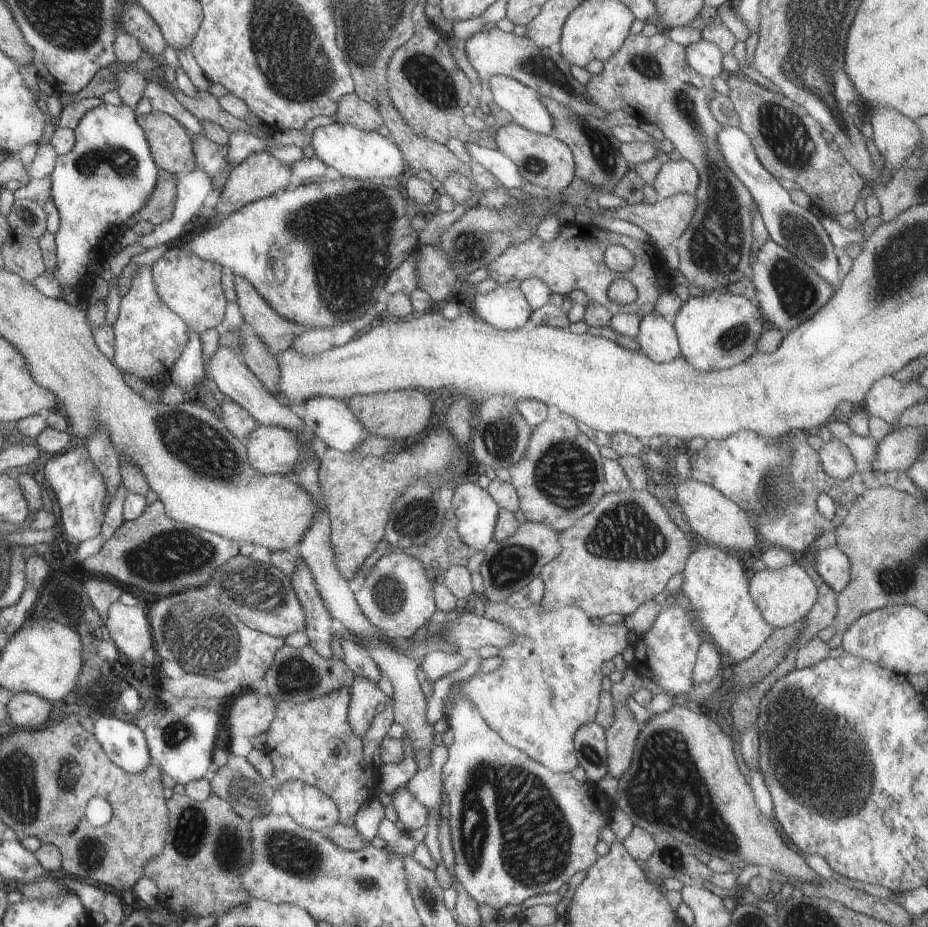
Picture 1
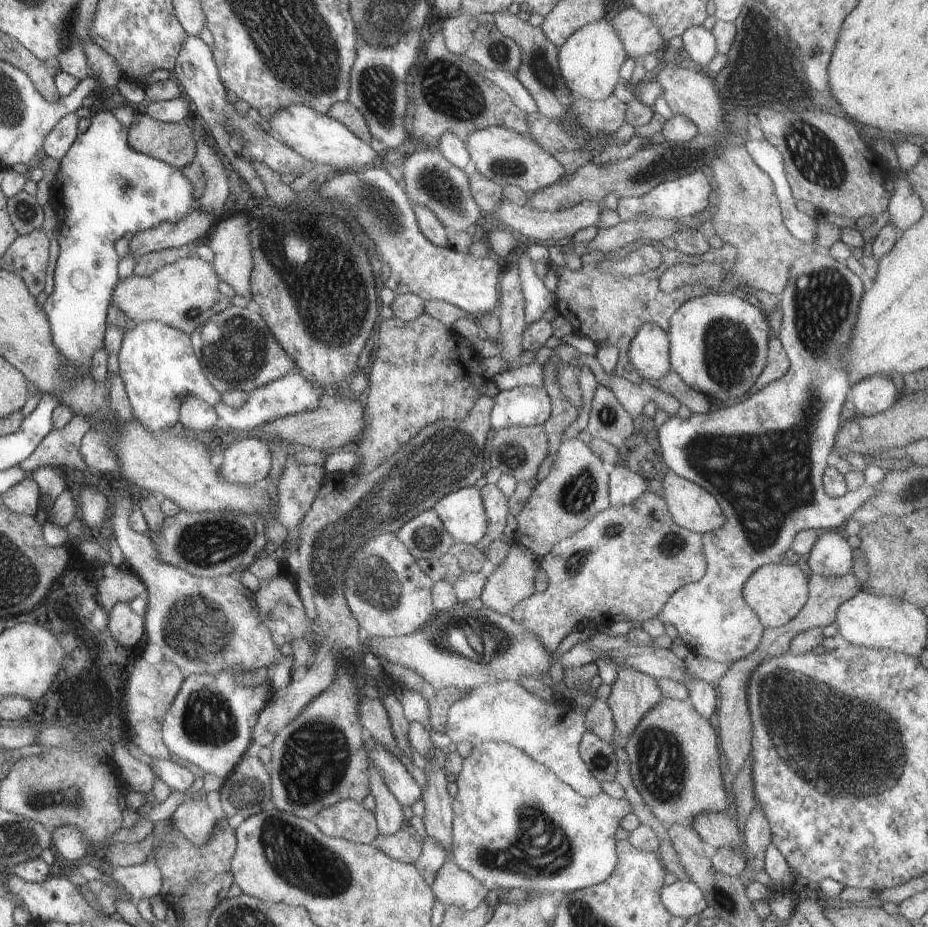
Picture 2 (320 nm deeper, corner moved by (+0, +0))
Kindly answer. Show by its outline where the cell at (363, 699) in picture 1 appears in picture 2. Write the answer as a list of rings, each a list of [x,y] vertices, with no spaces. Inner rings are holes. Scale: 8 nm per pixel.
[[[369,766],[369,783],[371,794],[376,799],[374,816],[380,835],[393,835],[400,831],[402,824],[406,823],[403,806],[390,792],[378,771]]]

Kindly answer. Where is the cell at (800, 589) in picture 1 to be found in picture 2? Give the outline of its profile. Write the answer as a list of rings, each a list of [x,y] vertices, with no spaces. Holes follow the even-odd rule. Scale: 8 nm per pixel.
[[[791,558],[784,564],[770,563],[755,570],[744,583],[742,594],[746,604],[759,616],[764,628],[774,628],[792,620],[807,601],[808,572],[803,564]]]

